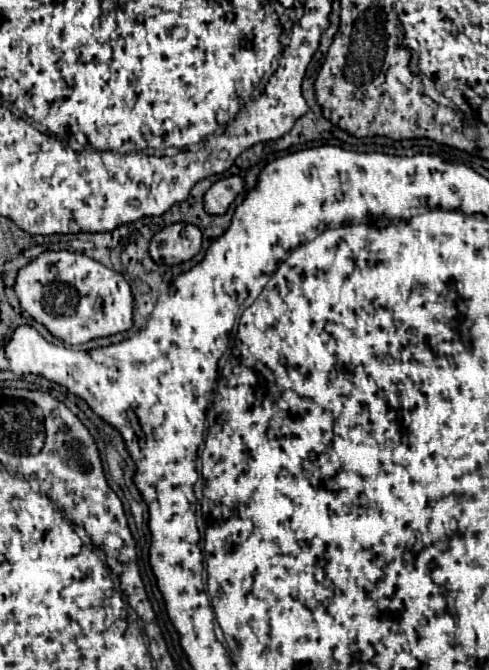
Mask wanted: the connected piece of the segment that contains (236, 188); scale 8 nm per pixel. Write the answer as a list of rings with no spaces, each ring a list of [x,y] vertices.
[[[228,176],[210,186],[204,194],[204,210],[208,214],[224,214],[234,198],[244,190],[244,178]]]

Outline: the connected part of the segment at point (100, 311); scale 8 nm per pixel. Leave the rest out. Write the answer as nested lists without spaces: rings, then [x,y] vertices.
[[[44,252],[18,272],[18,300],[52,336],[66,344],[84,344],[132,328],[134,298],[122,274],[82,252]]]

